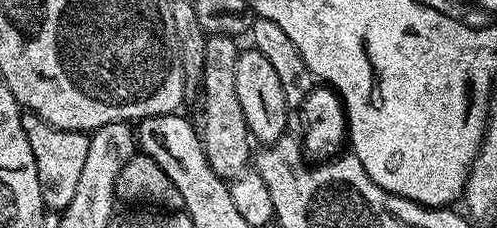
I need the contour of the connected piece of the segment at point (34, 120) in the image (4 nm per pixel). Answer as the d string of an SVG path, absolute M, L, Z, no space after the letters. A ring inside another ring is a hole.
M24 111L21 115L21 126L25 130L25 138L29 138L29 150L33 150L33 162L37 162L37 182L41 182L44 209L67 208L69 202L73 202L73 193L77 191L77 181L81 178L85 158L89 154L90 135L86 132L54 128L34 112L28 111Z

